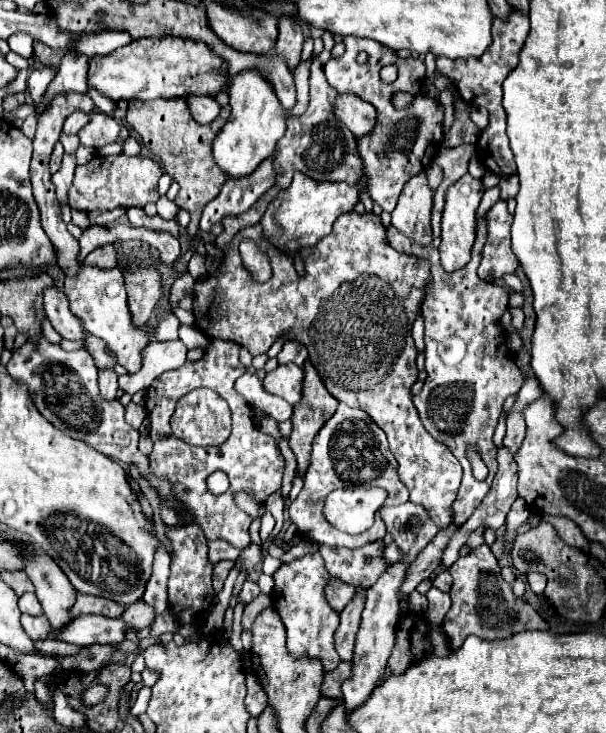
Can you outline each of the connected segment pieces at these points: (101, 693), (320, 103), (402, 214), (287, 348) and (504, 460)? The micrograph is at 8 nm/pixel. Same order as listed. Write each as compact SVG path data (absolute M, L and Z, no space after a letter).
M92 685L84 693L84 703L86 705L94 705L94 703L100 703L104 697L106 697L106 687L104 685Z
M314 55L312 65L310 65L310 103L308 103L308 109L304 115L290 117L286 121L288 129L276 147L278 149L276 157L274 157L276 185L280 189L286 189L296 171L300 171L316 181L360 183L360 187L362 187L360 197L362 197L364 209L372 211L372 199L370 199L366 185L364 185L362 163L358 159L358 147L354 143L356 137L350 131L346 131L346 127L342 127L342 123L338 123L338 119L334 119L334 111L332 111L334 95L338 95L338 91L326 83L322 63Z
M424 171L410 177L398 197L396 209L392 211L392 225L418 243L432 243L432 197L434 189L428 185Z
M286 341L276 359L278 359L278 363L290 363L290 361L294 361L298 367L302 367L304 361L306 361L306 357L308 357L308 351L306 351L306 347L302 347L302 343Z
M500 447L498 449L498 455L496 455L496 461L498 461L498 473L496 473L496 477L494 477L494 483L492 483L492 487L490 487L490 491L488 491L488 495L484 497L484 501L478 505L478 509L474 511L474 515L452 535L452 539L450 539L450 543L448 543L448 547L444 549L444 553L442 553L442 567L446 567L446 569L450 569L450 565L458 559L458 555L460 555L460 547L462 545L466 545L466 539L468 539L468 535L476 529L476 527L480 527L480 525L490 525L490 529L494 529L494 531L498 531L500 527L504 527L504 523L506 523L506 515L508 515L508 511L510 511L510 507L512 507L512 503L514 503L514 499L516 499L516 487L514 487L514 479L518 479L516 475L514 475L514 471L516 471L516 467L514 467L514 459L512 459L512 455L510 455L510 449L508 447Z

